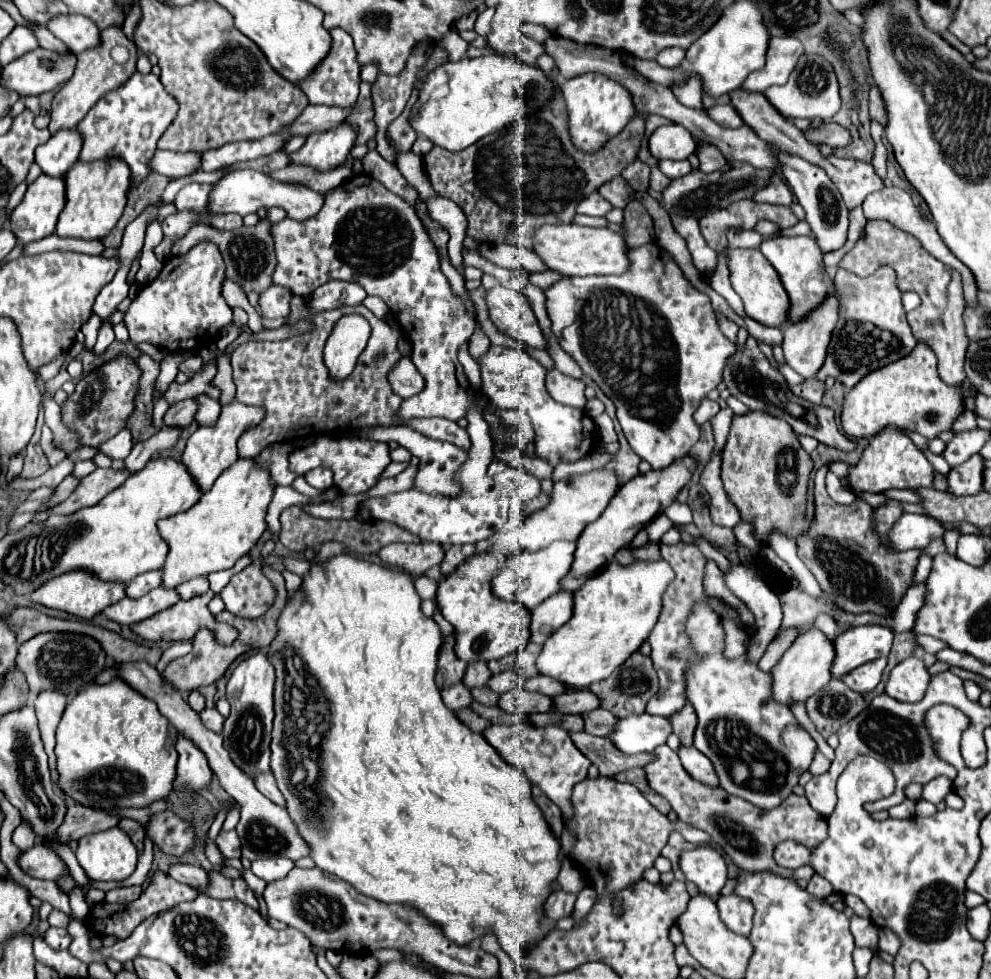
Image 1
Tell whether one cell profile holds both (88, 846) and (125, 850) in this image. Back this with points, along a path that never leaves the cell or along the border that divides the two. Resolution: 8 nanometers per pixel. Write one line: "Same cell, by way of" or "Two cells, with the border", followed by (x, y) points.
Same cell, by way of (118, 842)

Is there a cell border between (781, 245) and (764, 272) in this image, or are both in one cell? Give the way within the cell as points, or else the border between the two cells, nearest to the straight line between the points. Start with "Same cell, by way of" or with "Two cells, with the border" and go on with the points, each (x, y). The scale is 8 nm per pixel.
Two cells, with the border (759, 249), (766, 257), (766, 260), (774, 266), (786, 291), (787, 299), (790, 299), (790, 308), (787, 309), (785, 325)

